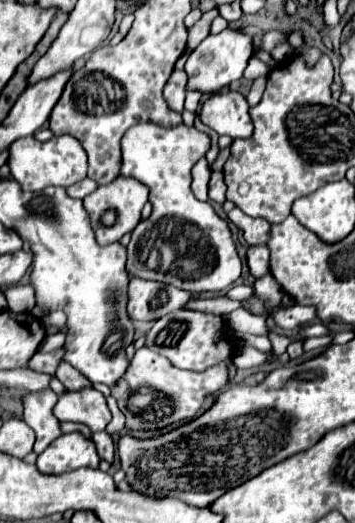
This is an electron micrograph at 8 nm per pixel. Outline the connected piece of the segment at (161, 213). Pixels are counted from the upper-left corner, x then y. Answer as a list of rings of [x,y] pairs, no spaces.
[[[136,124],[122,138],[122,172],[120,174],[142,180],[142,184],[150,188],[150,204],[152,204],[150,218],[140,222],[134,228],[130,244],[128,244],[126,268],[130,276],[174,284],[192,294],[220,292],[224,288],[230,288],[234,280],[240,276],[242,264],[240,264],[226,220],[222,220],[214,212],[210,202],[200,202],[190,190],[190,184],[192,184],[190,170],[198,162],[198,158],[206,154],[208,148],[210,148],[210,136],[196,128],[188,128],[184,124],[174,128],[162,128],[156,124]]]

